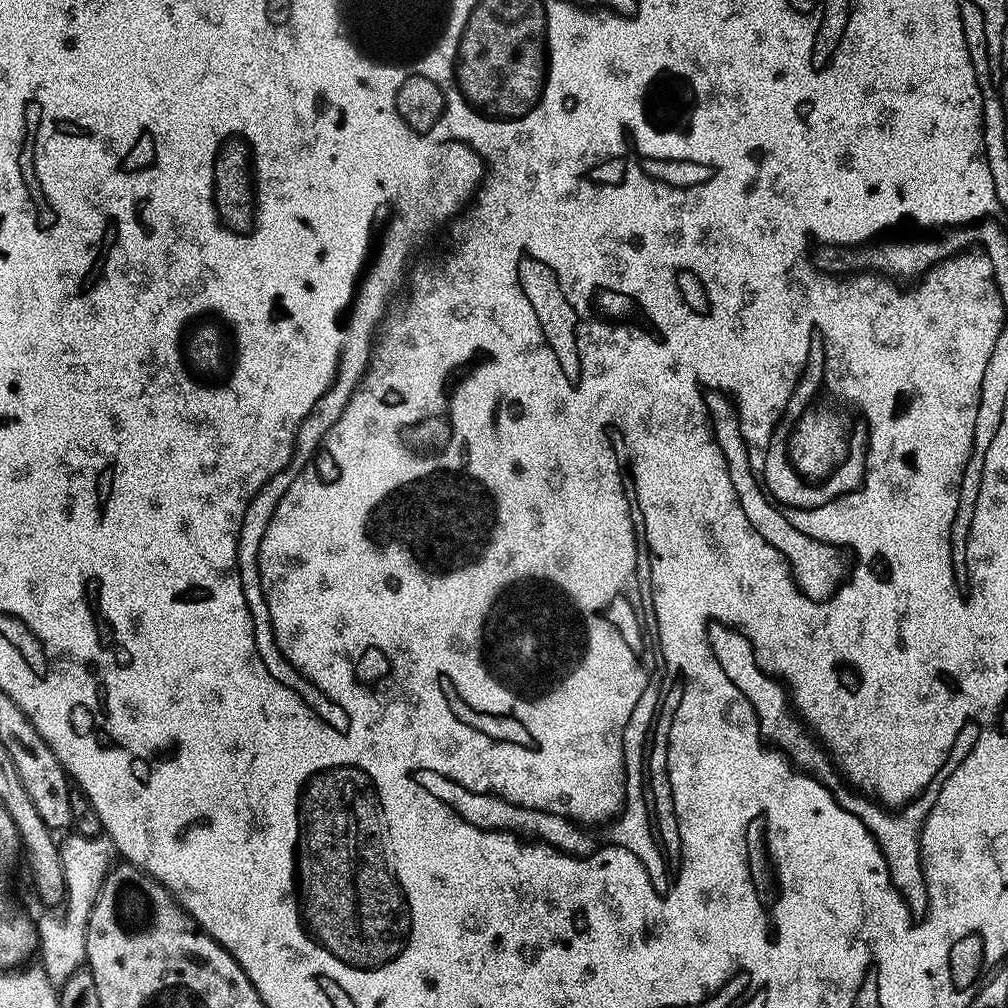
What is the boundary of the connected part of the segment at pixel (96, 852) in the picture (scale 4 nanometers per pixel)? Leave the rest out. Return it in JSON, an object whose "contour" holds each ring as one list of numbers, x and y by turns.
{"contour":[[71,833,65,841,62,840,60,845,60,857,62,858,63,880,66,882,67,894,62,911,62,916,57,916,57,911,44,910,40,918,37,917,36,937,38,945,38,957,40,956,40,967,43,969,47,977,50,978,54,986,64,985,67,978,85,965,87,956,85,954,86,934,88,933,89,915,93,912,93,906,96,905,98,894,101,892,101,886,104,885,108,871,112,867,115,855,115,848,111,839,107,835,98,837,84,837,75,833]]}

